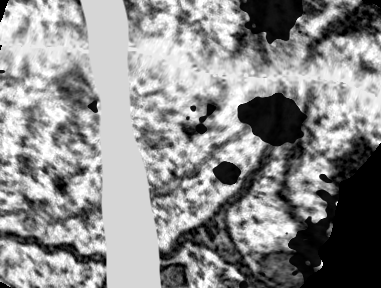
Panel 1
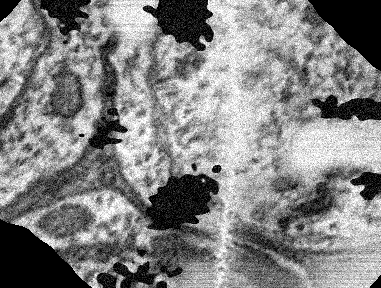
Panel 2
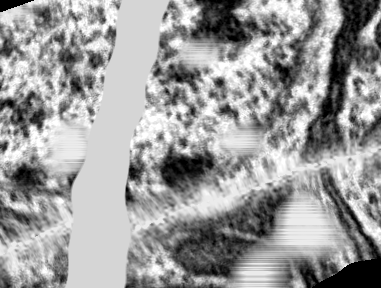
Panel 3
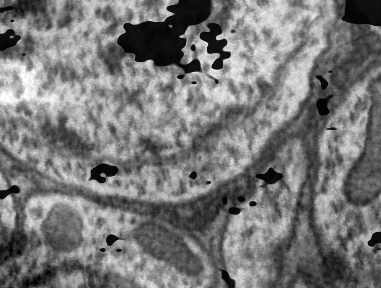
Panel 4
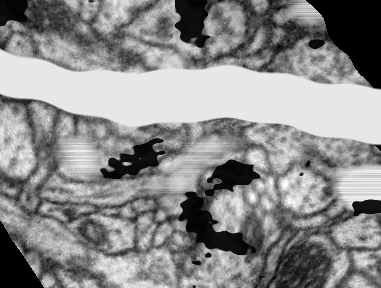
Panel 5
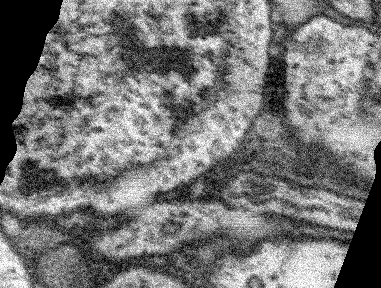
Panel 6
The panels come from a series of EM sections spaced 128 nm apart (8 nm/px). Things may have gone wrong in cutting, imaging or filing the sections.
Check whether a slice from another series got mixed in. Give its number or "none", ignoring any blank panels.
5

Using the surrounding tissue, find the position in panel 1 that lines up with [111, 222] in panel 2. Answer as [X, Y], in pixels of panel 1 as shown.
[261, 212]

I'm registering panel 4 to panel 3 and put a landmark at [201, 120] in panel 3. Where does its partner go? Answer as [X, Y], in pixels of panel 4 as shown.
[176, 111]

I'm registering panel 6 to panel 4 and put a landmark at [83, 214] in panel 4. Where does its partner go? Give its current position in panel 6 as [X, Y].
[295, 60]

